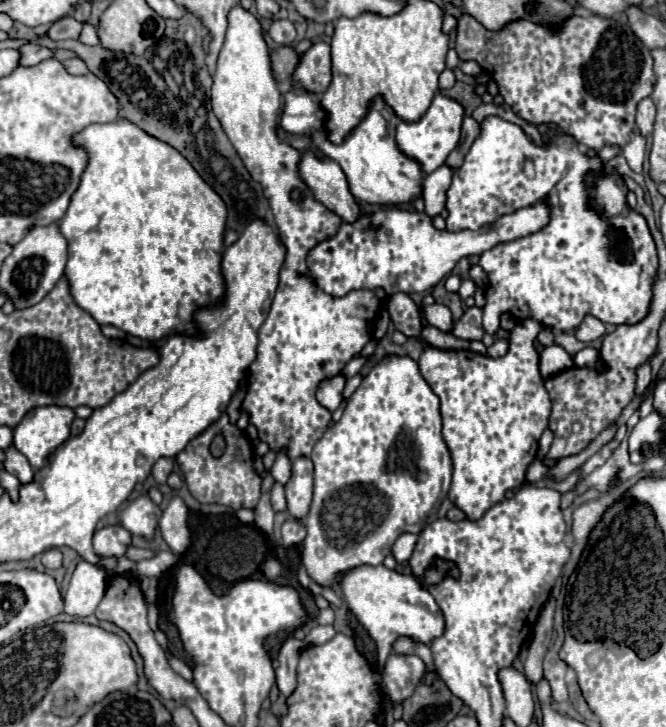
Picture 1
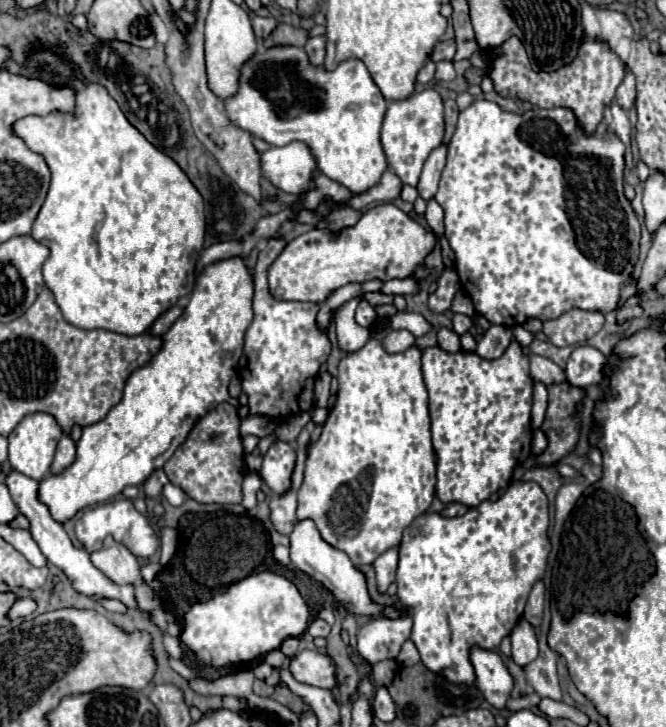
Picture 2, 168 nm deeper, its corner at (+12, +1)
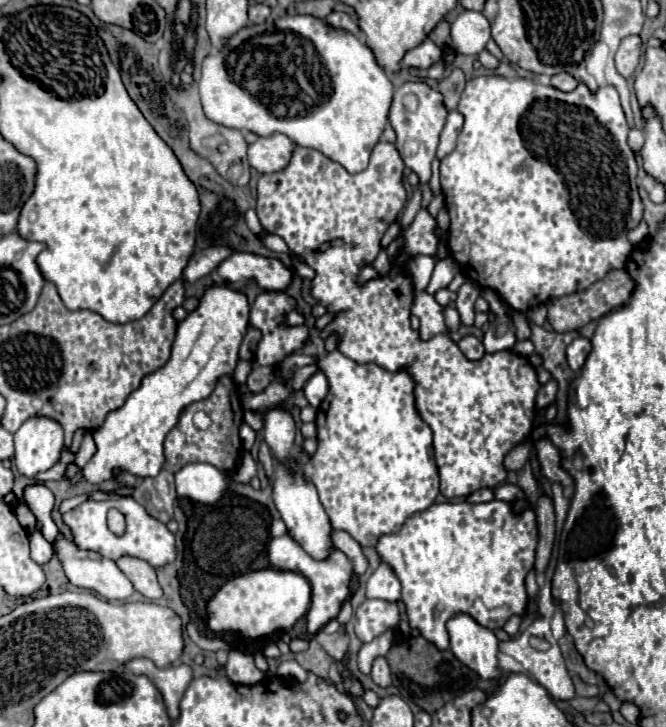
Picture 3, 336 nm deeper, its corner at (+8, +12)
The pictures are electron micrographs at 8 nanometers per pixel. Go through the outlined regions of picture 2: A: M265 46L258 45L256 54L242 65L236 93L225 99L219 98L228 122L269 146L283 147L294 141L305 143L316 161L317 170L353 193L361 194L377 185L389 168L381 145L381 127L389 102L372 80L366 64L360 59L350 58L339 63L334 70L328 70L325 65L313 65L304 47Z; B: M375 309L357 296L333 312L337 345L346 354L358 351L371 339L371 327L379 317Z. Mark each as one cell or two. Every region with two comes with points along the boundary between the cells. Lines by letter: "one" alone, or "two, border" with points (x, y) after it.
A: one
B: two, border (361, 298), (353, 313), (354, 319), (361, 326), (370, 329)

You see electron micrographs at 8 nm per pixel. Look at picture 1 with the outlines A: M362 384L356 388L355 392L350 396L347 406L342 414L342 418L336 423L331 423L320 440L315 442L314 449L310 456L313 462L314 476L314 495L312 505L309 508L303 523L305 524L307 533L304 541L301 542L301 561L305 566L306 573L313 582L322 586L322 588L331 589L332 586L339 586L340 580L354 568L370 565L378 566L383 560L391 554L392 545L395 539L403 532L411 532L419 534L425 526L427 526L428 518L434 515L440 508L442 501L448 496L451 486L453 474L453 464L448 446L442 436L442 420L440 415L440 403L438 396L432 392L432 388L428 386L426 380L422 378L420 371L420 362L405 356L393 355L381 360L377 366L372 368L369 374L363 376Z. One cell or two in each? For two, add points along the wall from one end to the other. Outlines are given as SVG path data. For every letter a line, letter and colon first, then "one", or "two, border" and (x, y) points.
A: one

